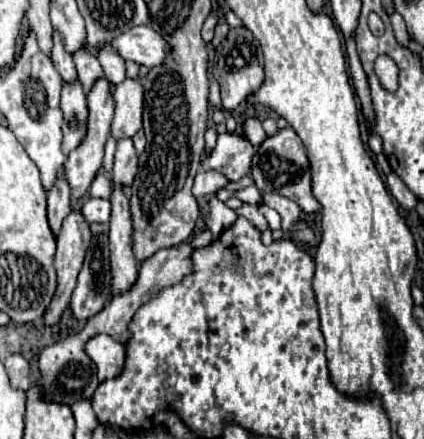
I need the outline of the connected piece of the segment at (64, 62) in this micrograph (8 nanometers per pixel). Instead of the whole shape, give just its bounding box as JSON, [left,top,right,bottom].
[52,33,76,83]

